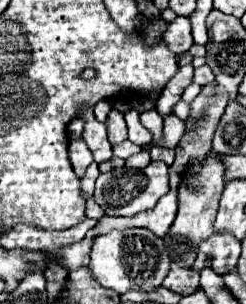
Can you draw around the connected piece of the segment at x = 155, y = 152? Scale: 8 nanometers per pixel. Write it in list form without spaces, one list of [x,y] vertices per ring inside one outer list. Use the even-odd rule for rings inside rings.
[[[153,145],[153,147],[149,149],[149,153],[151,153],[151,159],[153,159],[153,161],[159,159],[159,161],[163,161],[165,165],[171,165],[173,159],[175,159],[175,151],[173,151],[173,149],[167,149],[167,147],[157,147],[157,145]]]

